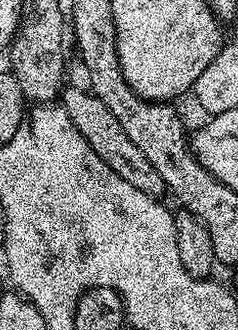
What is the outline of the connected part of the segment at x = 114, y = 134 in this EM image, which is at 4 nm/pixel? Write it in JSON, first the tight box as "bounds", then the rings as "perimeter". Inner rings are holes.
{"bounds":[59,87,167,199],"perimeter":[[[85,87],[82,89],[66,88],[59,98],[59,105],[67,111],[71,123],[80,131],[83,139],[87,139],[91,151],[95,151],[95,155],[99,155],[99,159],[107,163],[107,167],[111,167],[115,175],[119,175],[119,179],[131,181],[132,185],[137,188],[151,189],[152,195],[158,199],[166,194],[167,190],[159,171],[155,171],[147,155],[143,155],[143,151],[139,151],[139,147],[135,147],[135,143],[127,139],[123,127],[119,127],[119,119],[115,119],[115,115],[111,115],[111,111],[103,107],[103,103],[92,91]]]}

